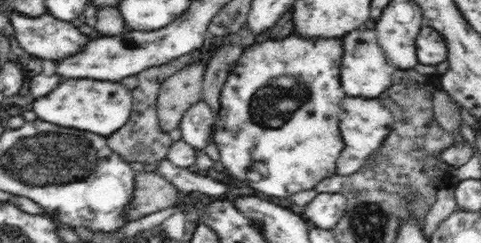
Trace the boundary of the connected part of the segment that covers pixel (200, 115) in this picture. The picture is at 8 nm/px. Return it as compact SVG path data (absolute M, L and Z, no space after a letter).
M204 101L196 103L184 113L179 124L182 141L202 151L211 141L216 123L217 115L213 113L213 110Z

